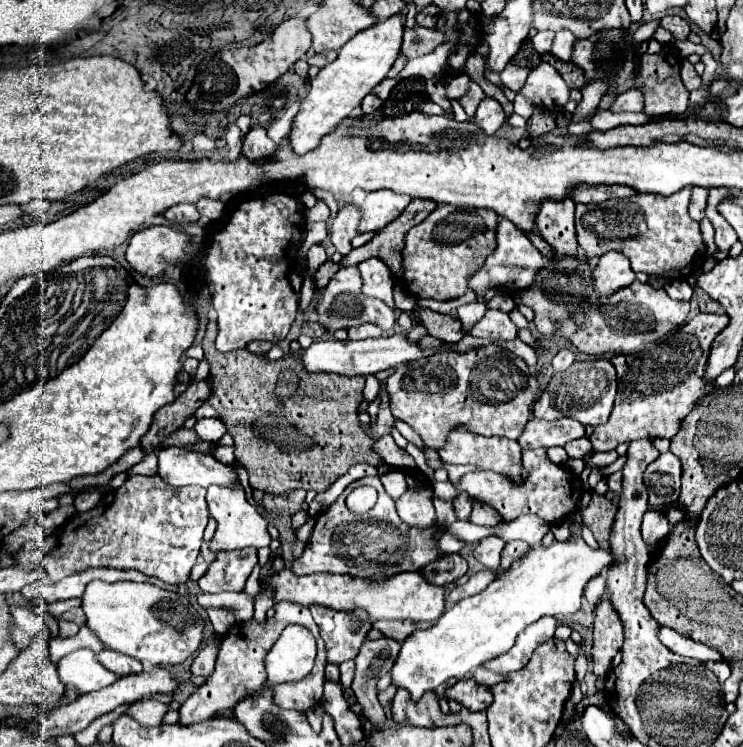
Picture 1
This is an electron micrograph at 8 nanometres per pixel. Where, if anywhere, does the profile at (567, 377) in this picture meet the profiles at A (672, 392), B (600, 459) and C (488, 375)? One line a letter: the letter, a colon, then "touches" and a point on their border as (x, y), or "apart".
A: touches (615, 394)
B: apart
C: touches (532, 404)

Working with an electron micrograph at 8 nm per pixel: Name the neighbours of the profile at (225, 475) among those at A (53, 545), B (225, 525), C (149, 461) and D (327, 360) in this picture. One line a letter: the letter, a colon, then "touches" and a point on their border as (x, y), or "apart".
A: touches (179, 486)
B: touches (223, 487)
C: touches (158, 461)
D: apart

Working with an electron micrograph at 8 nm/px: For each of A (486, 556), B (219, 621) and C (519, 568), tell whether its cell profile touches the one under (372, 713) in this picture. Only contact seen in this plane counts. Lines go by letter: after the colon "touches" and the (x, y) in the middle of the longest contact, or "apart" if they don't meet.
A: apart
B: apart
C: touches (396, 657)

